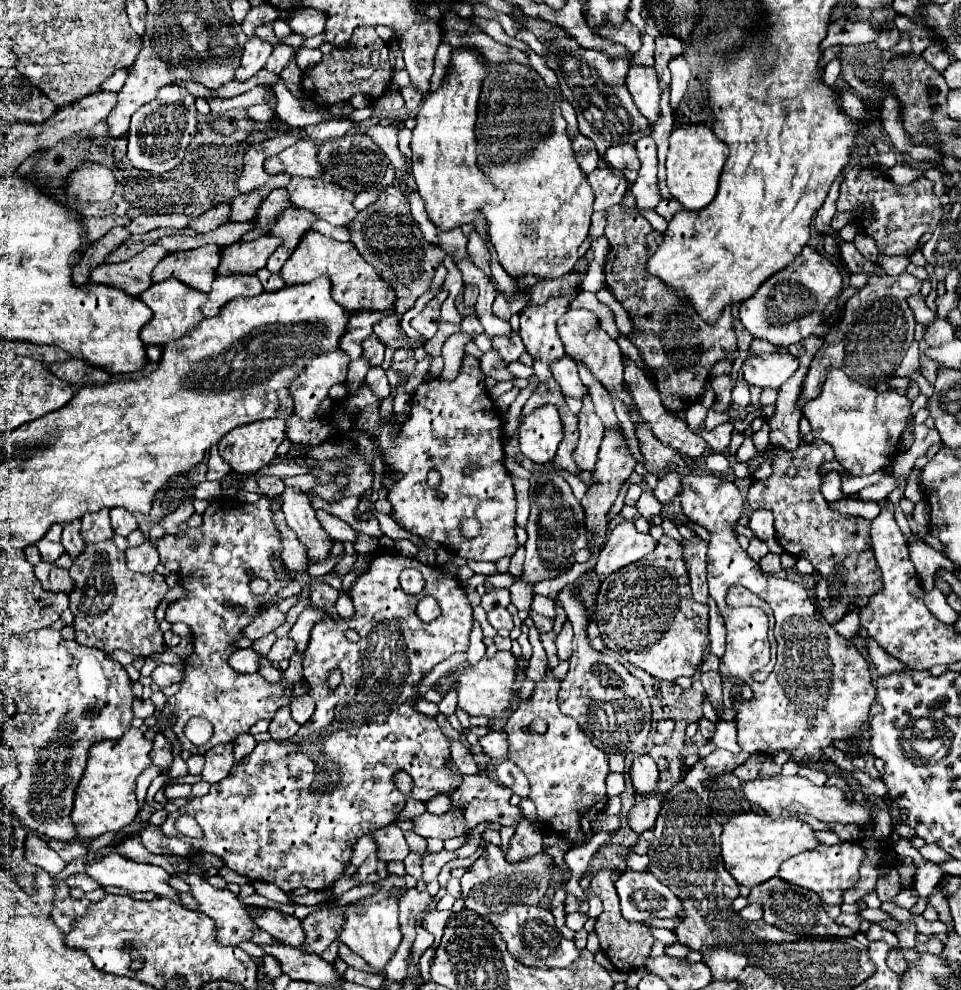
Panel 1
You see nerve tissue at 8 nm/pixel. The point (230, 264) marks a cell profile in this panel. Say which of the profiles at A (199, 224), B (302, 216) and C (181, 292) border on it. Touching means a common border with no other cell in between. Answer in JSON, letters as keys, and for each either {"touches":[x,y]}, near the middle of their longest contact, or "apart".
{"A":"apart","B":{"touches":[276,248]},"C":"apart"}

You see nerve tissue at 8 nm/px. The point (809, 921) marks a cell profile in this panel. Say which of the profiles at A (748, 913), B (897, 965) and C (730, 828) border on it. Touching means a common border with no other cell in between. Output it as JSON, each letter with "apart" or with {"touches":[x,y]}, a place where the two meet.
{"A":{"touches":[759,906]},"B":"apart","C":{"touches":[764,881]}}

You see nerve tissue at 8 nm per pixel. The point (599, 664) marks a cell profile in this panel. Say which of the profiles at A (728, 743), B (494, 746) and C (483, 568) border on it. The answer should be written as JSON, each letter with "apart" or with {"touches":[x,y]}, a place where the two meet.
{"A":"apart","B":"apart","C":"apart"}

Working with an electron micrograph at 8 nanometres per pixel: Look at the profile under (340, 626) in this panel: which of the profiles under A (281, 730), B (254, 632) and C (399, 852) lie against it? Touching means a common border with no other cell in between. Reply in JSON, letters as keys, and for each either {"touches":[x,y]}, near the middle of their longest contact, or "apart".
{"A":{"touches":[287,738]},"B":"apart","C":{"touches":[383,827]}}

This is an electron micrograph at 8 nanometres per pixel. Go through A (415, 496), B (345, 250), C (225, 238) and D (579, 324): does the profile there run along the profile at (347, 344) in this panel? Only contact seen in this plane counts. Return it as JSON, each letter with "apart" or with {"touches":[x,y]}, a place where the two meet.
{"A":{"touches":[346,353]},"B":{"touches":[372,309]},"C":"apart","D":"apart"}

